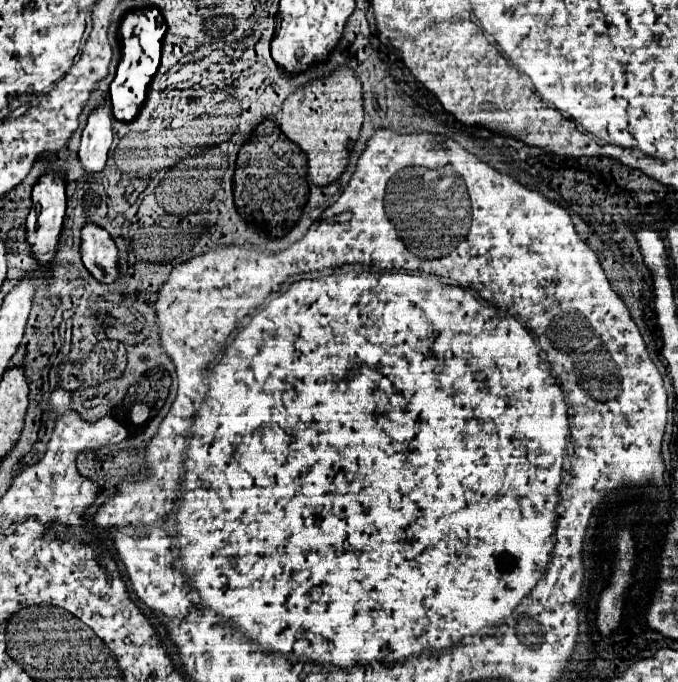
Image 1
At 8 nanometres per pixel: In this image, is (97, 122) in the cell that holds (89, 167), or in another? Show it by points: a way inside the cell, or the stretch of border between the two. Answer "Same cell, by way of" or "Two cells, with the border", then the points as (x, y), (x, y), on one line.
Same cell, by way of (91, 154)

